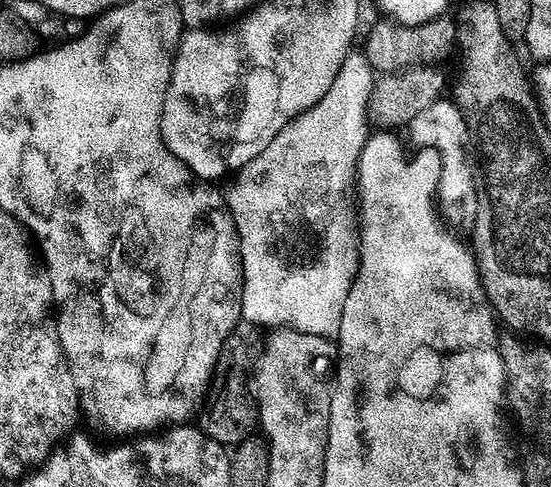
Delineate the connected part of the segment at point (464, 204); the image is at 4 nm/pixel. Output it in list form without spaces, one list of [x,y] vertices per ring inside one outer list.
[[[440,100],[429,104],[425,112],[417,112],[409,123],[411,138],[416,147],[430,148],[439,158],[439,184],[437,198],[443,202],[459,202],[459,214],[467,220],[474,220],[481,209],[481,194],[477,189],[477,170],[471,167],[471,158],[467,155],[469,131],[467,118],[451,100]]]

